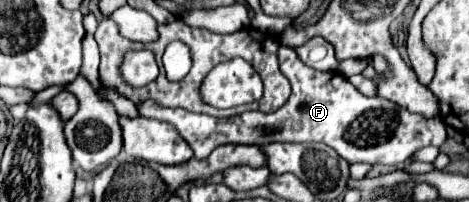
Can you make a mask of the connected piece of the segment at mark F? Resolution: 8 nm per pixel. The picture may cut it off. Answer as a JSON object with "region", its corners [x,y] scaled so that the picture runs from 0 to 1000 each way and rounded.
{"region":[[[595,233],[599,361],[620,401],[625,460],[616,500],[586,559],[518,559],[488,589],[458,589],[446,569],[403,559],[399,540],[365,540],[339,520],[330,490],[313,490],[292,520],[305,579],[360,599],[407,718],[416,777],[441,777],[463,718],[514,708],[514,718],[569,718],[574,698],[650,708],[680,698],[710,728],[740,807],[864,807],[889,738],[928,718],[940,728],[953,688],[949,619],[936,569],[902,579],[855,540],[817,480],[770,470],[727,361],[672,351],[655,332],[625,233]]]}

